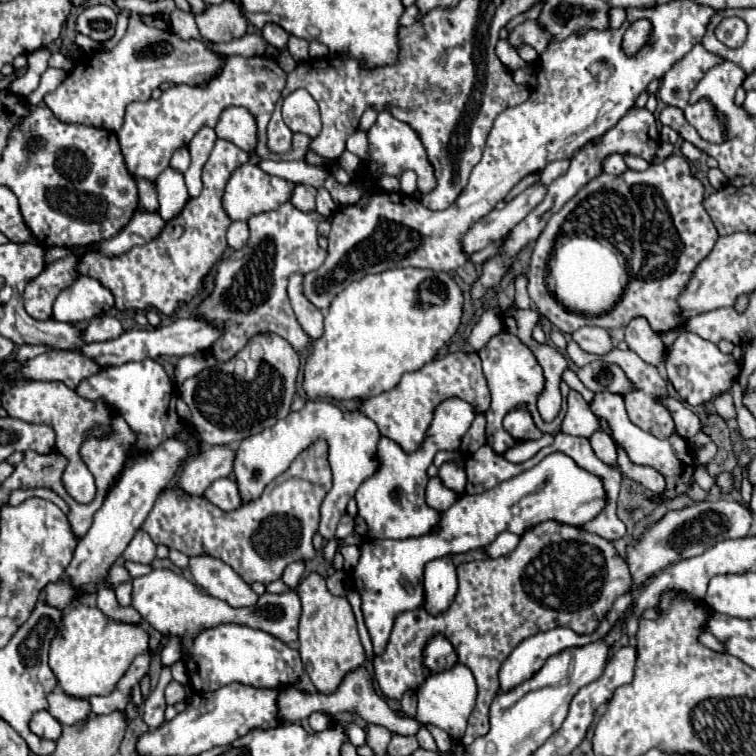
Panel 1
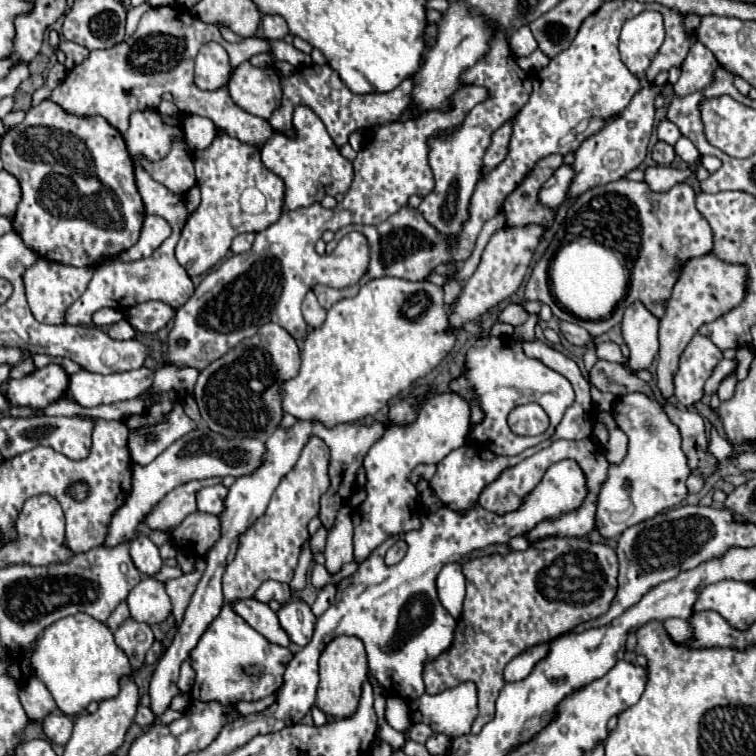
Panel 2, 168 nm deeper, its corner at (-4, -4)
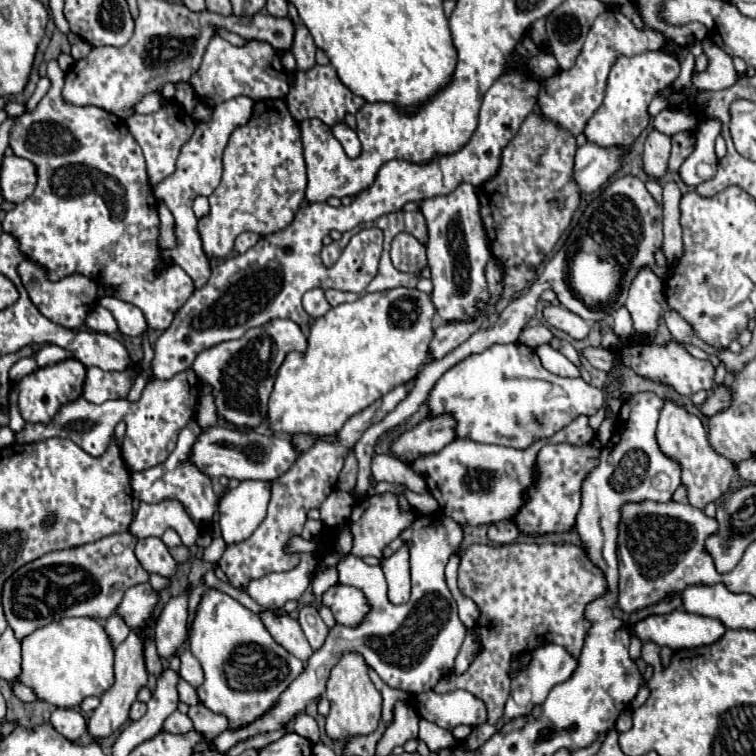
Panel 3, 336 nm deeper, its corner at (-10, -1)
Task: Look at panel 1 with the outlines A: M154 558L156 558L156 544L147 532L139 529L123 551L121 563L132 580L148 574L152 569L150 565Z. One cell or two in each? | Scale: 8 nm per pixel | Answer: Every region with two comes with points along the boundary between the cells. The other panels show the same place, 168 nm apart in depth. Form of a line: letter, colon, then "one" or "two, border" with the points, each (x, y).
A: two, border (121, 559), (125, 558), (149, 565)

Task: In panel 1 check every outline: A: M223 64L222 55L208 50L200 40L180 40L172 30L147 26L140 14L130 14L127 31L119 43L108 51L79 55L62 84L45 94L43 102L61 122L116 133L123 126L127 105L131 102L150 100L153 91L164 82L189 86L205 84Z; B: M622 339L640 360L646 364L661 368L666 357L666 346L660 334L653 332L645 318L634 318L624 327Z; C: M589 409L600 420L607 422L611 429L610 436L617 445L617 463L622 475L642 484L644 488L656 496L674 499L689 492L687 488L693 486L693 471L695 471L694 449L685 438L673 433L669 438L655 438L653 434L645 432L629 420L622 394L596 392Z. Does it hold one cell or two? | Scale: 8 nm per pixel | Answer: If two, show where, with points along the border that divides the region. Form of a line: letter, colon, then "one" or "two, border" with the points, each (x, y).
A: one
B: one
C: two, border (618, 447), (623, 450), (630, 461), (653, 467), (664, 478), (663, 495)

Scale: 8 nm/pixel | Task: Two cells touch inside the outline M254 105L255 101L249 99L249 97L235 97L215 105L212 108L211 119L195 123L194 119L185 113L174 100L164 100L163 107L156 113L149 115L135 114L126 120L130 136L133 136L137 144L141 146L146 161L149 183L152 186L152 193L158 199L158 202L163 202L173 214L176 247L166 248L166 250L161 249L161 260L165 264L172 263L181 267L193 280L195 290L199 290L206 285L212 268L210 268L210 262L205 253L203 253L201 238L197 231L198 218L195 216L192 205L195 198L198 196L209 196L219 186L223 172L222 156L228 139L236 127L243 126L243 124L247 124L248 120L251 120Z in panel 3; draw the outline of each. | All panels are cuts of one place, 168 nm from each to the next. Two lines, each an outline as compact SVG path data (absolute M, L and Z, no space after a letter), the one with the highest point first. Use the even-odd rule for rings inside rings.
M240 96L229 99L212 108L212 117L209 120L196 122L194 132L187 144L183 145L178 157L176 171L163 182L152 187L152 193L163 202L173 214L175 223L176 247L160 250L161 260L165 264L172 263L181 267L193 280L195 290L206 285L210 278L210 262L203 253L201 238L197 231L198 218L195 216L192 205L198 196L209 196L221 182L223 166L223 151L236 127L247 124L252 118L255 101L249 97Z
M164 100L163 107L149 115L135 114L126 120L130 136L141 146L146 161L146 172L151 186L163 182L176 171L183 145L190 141L194 132L194 119L185 113L174 100Z

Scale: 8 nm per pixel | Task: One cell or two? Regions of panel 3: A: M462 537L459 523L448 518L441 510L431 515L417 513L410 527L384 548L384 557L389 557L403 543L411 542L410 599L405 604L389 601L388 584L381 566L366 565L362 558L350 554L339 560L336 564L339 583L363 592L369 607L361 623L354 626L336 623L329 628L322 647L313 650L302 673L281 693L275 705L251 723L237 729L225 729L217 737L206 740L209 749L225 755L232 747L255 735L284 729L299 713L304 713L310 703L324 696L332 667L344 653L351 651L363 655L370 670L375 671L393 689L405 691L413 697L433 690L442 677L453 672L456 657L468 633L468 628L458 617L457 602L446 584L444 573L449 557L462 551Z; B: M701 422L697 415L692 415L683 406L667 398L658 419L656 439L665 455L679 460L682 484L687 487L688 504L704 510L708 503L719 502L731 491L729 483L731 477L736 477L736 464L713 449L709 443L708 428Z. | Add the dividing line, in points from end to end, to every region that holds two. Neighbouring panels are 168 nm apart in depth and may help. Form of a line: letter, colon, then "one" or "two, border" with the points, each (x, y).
A: one
B: one

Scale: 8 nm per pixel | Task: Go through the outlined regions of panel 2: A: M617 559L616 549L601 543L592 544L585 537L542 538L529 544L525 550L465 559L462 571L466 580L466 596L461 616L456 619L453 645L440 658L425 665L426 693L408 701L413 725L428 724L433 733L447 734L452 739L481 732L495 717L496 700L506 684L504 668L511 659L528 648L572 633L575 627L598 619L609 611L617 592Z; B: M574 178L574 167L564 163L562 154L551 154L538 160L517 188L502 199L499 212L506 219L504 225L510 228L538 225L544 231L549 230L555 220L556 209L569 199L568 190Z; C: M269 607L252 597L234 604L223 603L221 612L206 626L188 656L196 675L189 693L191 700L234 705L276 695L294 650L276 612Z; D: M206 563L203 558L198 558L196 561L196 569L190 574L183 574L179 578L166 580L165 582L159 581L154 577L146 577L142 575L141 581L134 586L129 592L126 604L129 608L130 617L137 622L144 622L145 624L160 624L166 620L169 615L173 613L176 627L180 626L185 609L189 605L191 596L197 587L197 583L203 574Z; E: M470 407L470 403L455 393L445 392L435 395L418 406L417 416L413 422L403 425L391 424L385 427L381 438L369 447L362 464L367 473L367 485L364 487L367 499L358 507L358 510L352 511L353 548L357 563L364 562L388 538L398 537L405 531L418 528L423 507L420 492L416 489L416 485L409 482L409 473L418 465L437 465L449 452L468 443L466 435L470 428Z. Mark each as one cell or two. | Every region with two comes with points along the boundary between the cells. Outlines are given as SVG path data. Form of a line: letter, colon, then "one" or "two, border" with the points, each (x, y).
A: two, border (426, 693), (439, 693), (470, 681), (476, 688), (478, 712), (471, 726), (472, 732)
B: two, border (564, 163), (544, 182), (539, 190), (539, 199), (545, 205), (555, 209)
C: two, border (229, 605), (271, 642), (292, 648)
D: two, border (163, 582), (162, 584), (170, 600), (172, 612)
E: one

